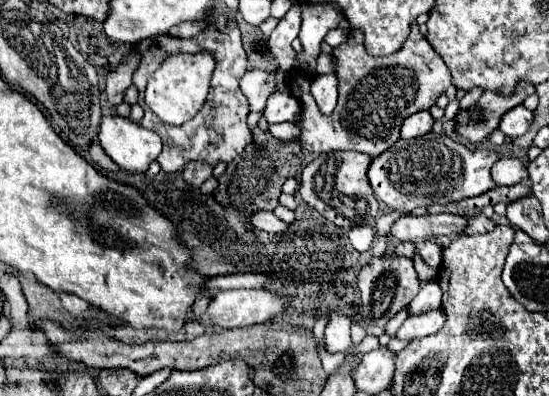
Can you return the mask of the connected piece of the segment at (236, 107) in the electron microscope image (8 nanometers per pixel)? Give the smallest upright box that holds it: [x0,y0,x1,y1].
[133,23,251,175]

